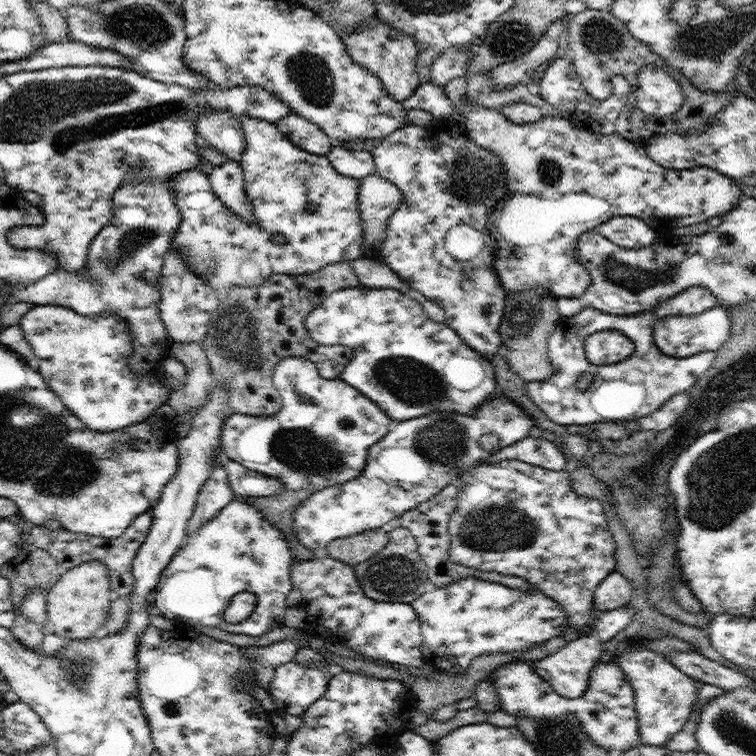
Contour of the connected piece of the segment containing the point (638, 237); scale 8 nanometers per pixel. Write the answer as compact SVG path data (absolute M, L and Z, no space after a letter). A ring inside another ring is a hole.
M614 216L595 229L617 246L632 249L653 245L656 239L655 226L637 217Z

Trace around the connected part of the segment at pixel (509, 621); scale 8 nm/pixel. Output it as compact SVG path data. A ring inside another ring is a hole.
M467 576L448 586L433 586L411 602L420 621L423 643L421 646L425 663L438 672L460 676L470 667L472 659L492 654L514 654L529 646L546 642L553 636L563 636L569 626L569 616L565 610L546 596L541 590L529 584L527 590L508 588L504 584Z

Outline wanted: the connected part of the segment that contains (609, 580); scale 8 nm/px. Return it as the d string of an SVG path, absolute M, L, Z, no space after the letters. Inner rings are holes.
M612 571L594 591L593 606L600 611L626 607L635 595L635 586L618 571Z

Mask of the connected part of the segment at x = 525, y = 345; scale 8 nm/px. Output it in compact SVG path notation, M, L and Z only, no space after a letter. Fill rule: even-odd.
M543 297L541 314L540 320L532 330L509 338L503 350L508 366L511 366L511 369L526 383L550 378L553 373L553 366L548 356L548 339L561 318L557 299Z

